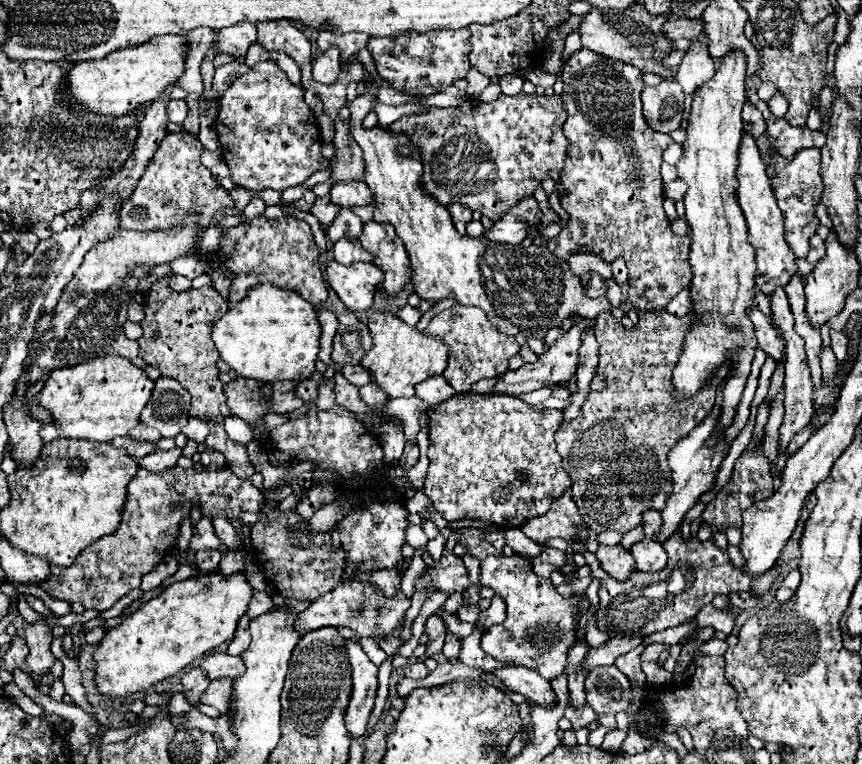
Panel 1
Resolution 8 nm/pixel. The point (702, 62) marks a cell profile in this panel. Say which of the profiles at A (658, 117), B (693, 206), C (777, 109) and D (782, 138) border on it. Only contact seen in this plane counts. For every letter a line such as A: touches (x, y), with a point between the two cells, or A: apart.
A: touches (679, 85)
B: touches (706, 82)
C: apart
D: apart

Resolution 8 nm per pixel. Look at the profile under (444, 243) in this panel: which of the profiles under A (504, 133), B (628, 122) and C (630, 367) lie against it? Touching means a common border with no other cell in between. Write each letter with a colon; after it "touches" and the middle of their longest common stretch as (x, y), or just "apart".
A: touches (422, 163)
B: touches (555, 254)
C: touches (603, 312)

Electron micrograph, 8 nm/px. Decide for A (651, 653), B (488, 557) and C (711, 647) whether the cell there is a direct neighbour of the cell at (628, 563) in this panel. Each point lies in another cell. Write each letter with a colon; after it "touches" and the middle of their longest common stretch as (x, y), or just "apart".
A: apart
B: apart
C: apart

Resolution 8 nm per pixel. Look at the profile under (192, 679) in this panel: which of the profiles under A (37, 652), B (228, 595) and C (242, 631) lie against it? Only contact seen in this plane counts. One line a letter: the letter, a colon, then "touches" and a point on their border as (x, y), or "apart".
A: apart
B: touches (190, 666)
C: apart

